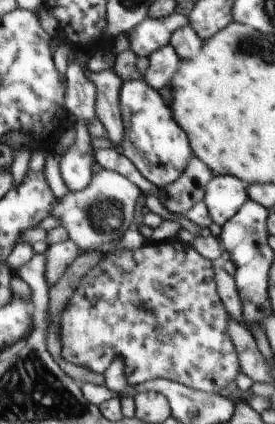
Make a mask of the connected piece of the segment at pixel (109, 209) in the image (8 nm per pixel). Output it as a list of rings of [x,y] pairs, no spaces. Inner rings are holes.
[[[98,163],[94,170],[98,172],[92,175],[88,187],[79,192],[69,191],[65,197],[57,199],[51,211],[68,230],[69,238],[84,251],[92,251],[102,243],[120,239],[135,224],[136,199],[142,195],[140,188],[123,175],[98,167]]]

